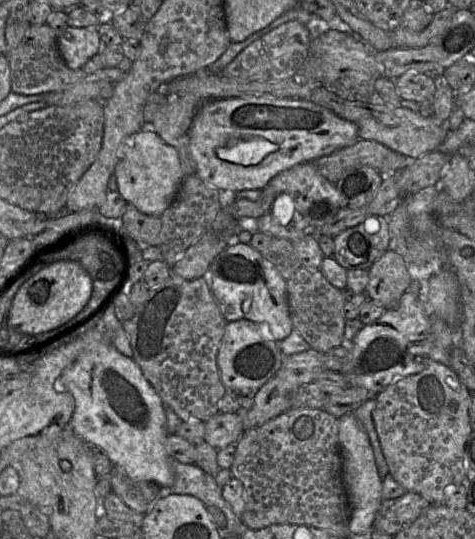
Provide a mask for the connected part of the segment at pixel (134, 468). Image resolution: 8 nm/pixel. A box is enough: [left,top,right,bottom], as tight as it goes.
[67,344,175,490]

